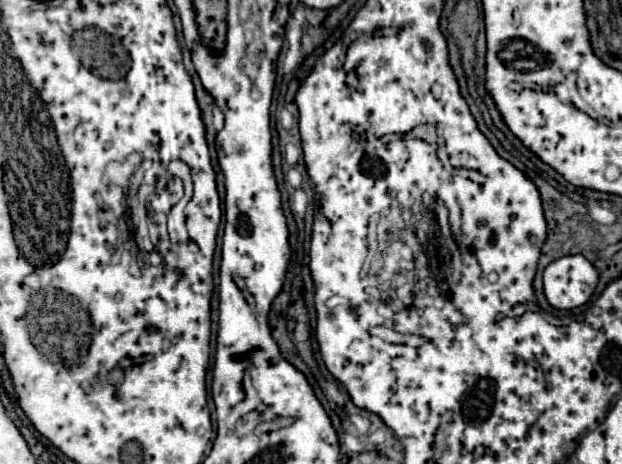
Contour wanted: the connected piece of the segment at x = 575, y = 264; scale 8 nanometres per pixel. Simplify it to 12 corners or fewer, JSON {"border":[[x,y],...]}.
{"border":[[582,254],[544,270],[544,296],[558,310],[588,302],[598,270]]}

